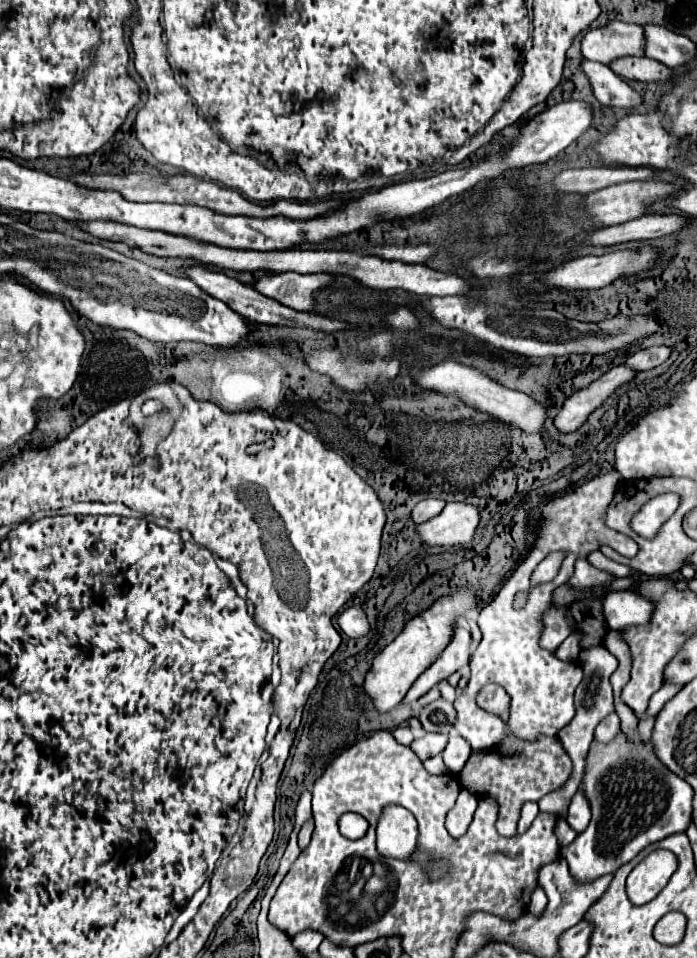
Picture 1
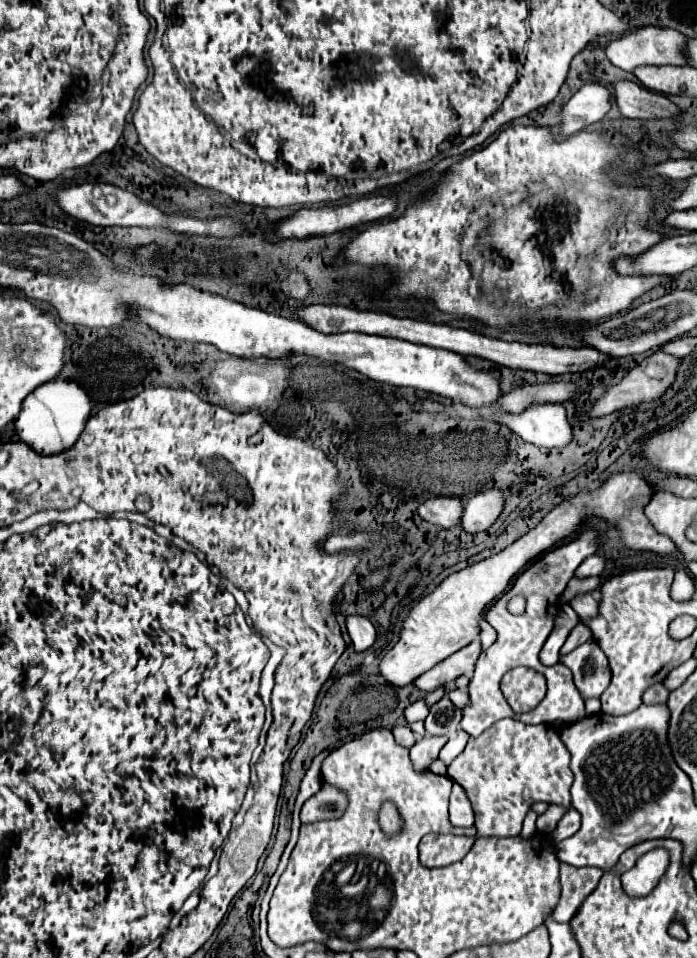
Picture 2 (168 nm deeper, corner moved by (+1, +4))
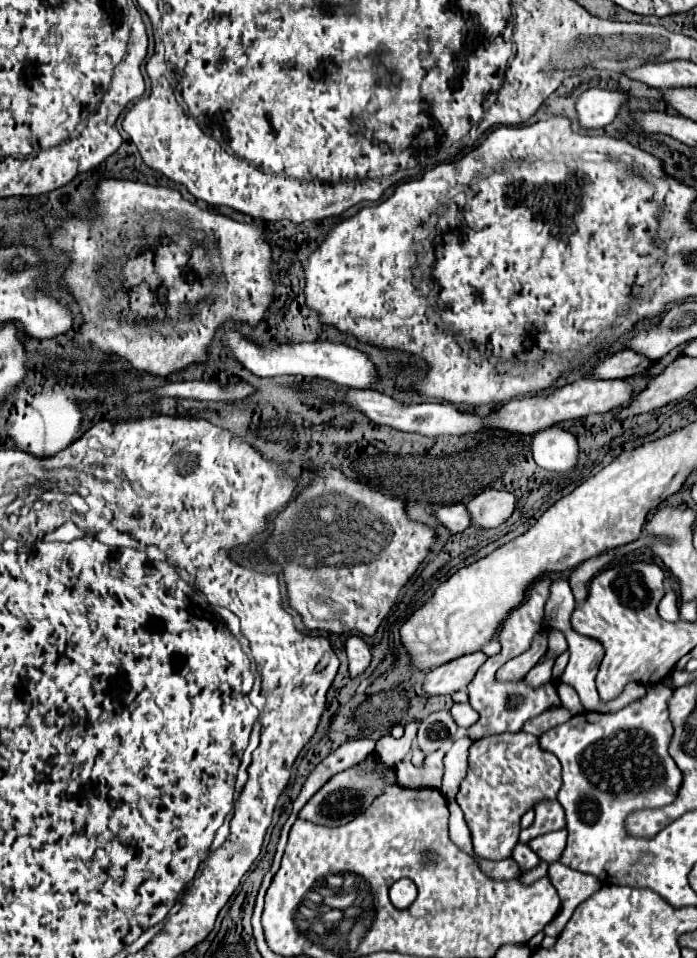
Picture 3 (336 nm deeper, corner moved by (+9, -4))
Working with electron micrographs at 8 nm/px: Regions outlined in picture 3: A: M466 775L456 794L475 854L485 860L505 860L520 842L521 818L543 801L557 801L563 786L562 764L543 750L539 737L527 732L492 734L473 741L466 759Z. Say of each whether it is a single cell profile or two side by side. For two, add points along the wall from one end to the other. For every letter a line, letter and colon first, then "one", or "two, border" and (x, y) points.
A: one

